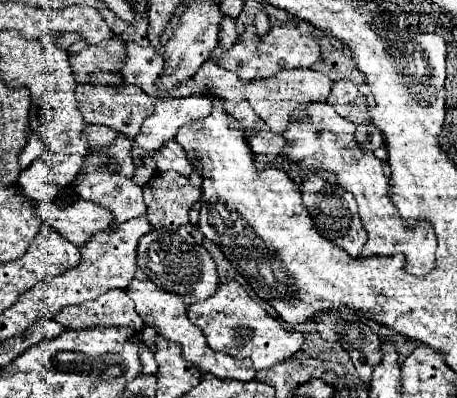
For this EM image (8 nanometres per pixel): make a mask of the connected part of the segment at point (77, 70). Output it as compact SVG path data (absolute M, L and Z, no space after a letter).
M113 35L111 39L99 43L99 45L91 45L75 55L69 57L71 63L71 71L77 83L85 85L91 83L91 75L95 71L103 71L103 73L119 73L125 65L125 51L127 41L123 41L119 35Z

